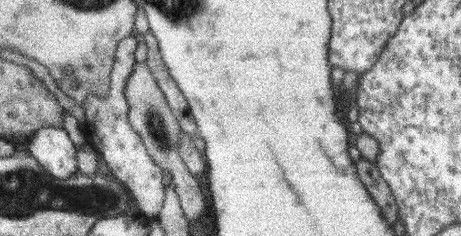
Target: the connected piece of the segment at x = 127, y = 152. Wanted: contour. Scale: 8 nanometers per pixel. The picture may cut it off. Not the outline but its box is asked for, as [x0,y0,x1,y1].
[80,34,167,220]

